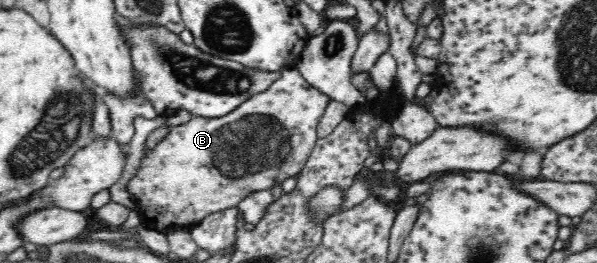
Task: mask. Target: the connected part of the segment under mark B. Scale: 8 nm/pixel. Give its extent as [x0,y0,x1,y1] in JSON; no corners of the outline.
[125,66,332,235]

